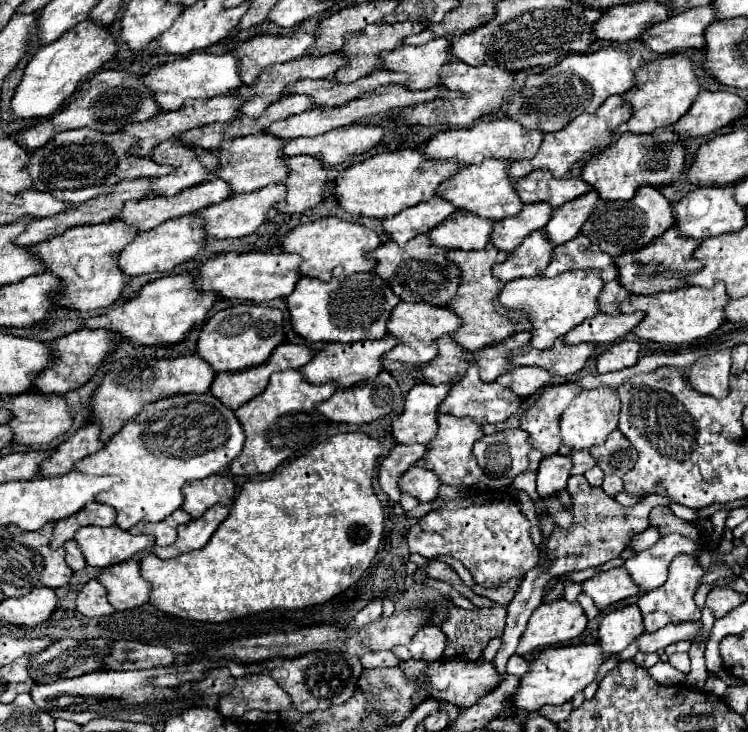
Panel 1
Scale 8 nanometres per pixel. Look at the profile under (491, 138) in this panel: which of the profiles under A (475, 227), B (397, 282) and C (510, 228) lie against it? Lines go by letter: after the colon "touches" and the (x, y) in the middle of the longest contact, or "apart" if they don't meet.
A: apart
B: apart
C: apart

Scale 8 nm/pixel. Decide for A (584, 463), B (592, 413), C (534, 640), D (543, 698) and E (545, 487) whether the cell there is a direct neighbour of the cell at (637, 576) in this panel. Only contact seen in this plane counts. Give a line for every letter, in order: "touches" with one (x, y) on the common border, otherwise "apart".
A: apart
B: apart
C: apart
D: apart
E: apart

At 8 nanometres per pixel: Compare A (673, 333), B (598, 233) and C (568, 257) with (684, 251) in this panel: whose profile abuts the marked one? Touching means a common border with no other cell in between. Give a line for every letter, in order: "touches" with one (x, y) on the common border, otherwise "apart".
A: touches (659, 291)
B: touches (647, 245)
C: touches (616, 267)

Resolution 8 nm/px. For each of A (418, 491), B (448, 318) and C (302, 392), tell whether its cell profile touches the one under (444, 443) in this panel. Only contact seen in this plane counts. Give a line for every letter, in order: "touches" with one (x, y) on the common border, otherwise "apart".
A: touches (432, 471)
B: apart
C: apart

